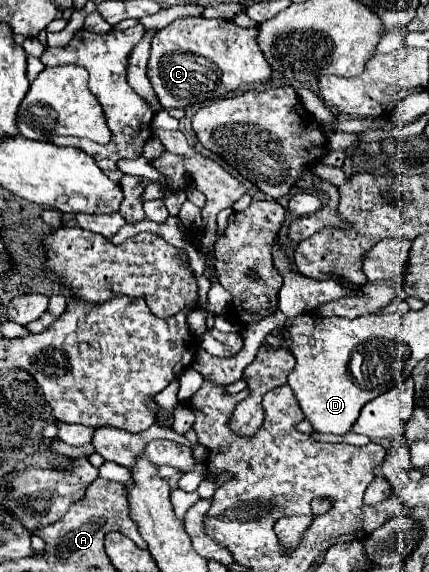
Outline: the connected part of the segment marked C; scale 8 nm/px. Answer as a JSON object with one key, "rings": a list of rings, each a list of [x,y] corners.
{"rings":[[[178,18],[152,38],[148,58],[148,80],[162,108],[186,108],[204,100],[234,94],[256,82],[268,82],[272,68],[258,42],[256,28],[240,28],[232,20]]]}

